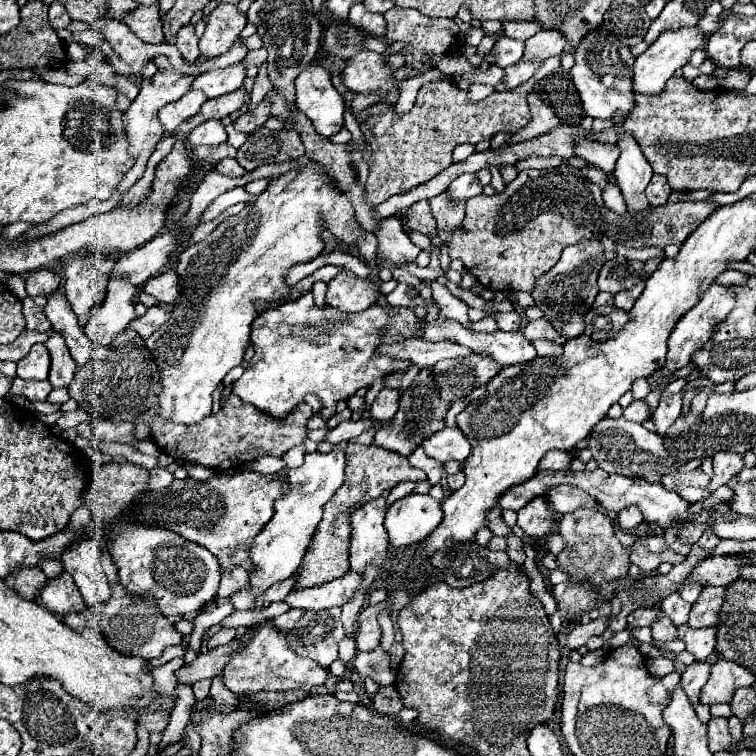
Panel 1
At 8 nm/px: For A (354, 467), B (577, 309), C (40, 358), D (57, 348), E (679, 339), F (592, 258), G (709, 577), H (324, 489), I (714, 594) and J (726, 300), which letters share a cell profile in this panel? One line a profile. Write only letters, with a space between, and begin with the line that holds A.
A
B F
C
D
E J
G
H
I

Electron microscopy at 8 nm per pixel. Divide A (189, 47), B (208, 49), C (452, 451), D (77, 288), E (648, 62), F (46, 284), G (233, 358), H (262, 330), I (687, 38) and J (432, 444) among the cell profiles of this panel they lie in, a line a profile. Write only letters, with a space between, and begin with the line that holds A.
A
B
C J
D
E I
F
G
H

